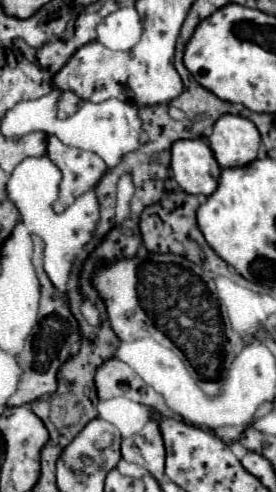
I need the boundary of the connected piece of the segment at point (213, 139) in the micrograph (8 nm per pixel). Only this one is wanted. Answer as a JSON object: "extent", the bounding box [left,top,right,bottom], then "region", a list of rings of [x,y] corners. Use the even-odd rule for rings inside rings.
{"extent":[208,115,260,167],"region":[[[222,115],[208,141],[220,167],[248,165],[258,157],[260,149],[260,133],[256,125],[240,115]]]}

